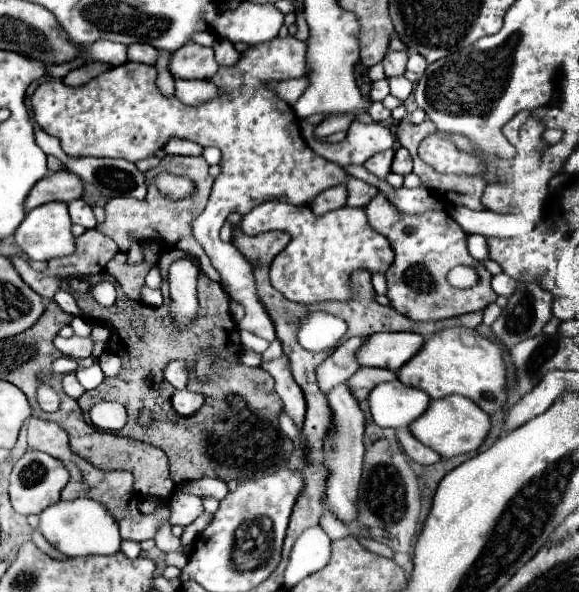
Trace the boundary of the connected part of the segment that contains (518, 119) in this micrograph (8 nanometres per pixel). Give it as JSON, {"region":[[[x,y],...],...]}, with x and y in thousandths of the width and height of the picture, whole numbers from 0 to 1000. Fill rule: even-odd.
{"region":[[[900,188],[900,191],[893,191],[886,201],[879,201],[879,204],[872,208],[869,228],[879,235],[883,245],[893,245],[893,238],[896,238],[896,218],[900,218],[900,211],[910,204],[914,194],[917,194],[914,188]]]}

